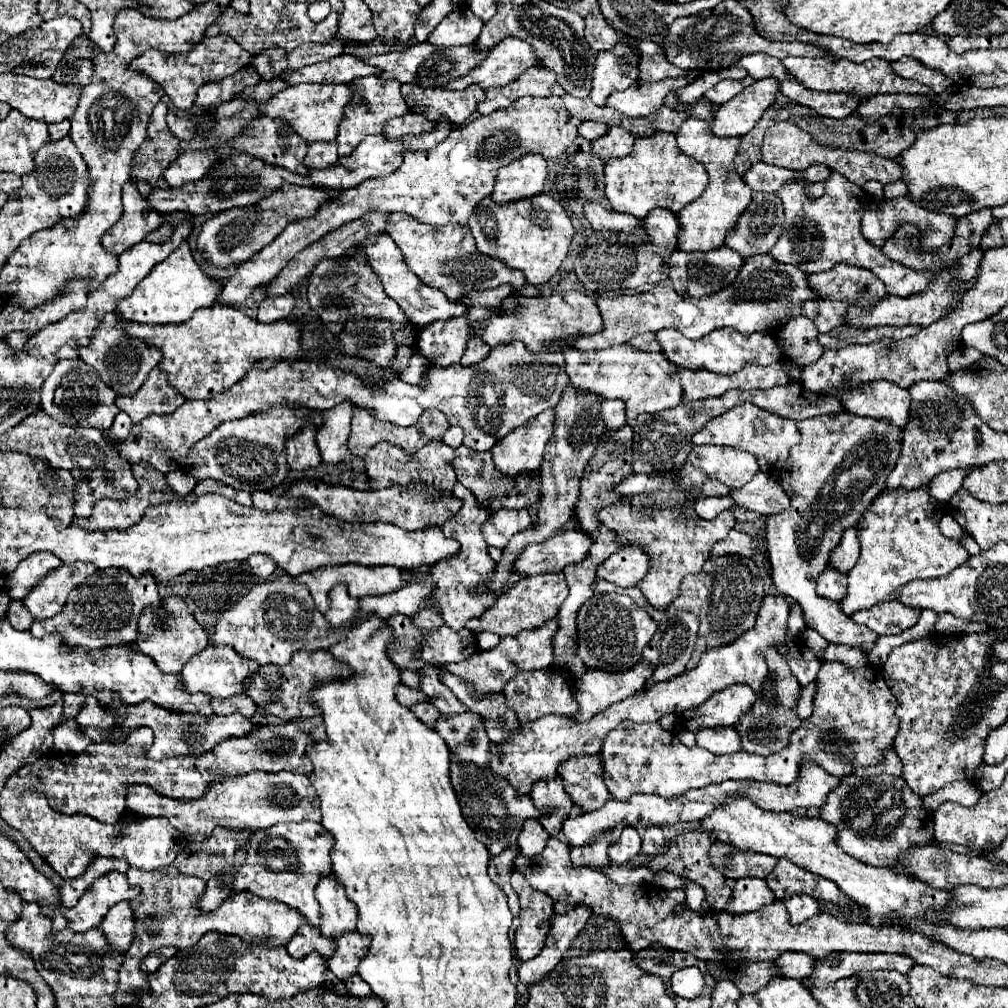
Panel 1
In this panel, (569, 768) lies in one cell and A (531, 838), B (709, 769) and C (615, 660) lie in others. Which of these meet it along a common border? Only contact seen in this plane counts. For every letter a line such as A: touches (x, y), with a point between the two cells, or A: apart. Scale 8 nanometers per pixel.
A: apart
B: touches (605, 781)
C: apart

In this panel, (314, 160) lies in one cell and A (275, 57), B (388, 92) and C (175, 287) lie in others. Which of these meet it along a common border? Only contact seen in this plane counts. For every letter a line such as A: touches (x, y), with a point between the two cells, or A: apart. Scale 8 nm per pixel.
A: apart
B: touches (337, 148)
C: apart

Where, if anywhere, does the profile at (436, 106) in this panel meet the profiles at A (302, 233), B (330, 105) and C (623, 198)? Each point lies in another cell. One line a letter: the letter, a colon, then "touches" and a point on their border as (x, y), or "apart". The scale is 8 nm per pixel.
A: touches (465, 122)
B: apart
C: apart

